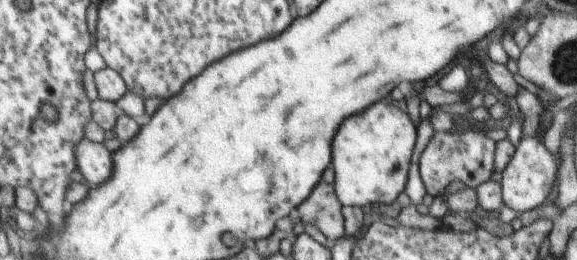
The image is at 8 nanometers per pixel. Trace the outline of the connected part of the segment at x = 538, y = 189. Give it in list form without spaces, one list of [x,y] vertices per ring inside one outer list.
[[[523,134],[519,146],[515,149],[508,166],[502,171],[501,189],[503,201],[519,215],[547,203],[548,194],[556,182],[561,157],[551,154],[536,137]]]

